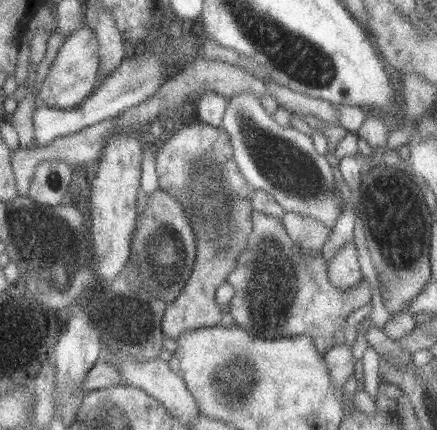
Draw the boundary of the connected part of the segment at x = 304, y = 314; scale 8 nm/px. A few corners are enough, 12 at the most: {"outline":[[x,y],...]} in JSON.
{"outline":[[251,213],[224,282],[228,314],[261,339],[305,336],[323,355],[364,280],[341,291],[277,214]]}

